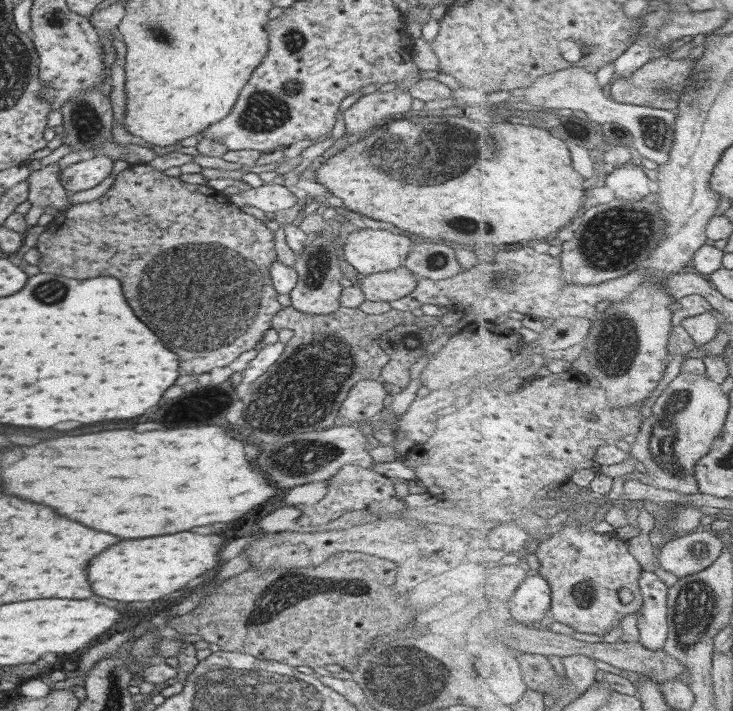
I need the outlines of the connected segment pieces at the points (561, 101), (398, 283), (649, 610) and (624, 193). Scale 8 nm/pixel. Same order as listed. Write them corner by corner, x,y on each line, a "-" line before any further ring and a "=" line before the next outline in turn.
585,66
581,68
567,68
559,70
555,74
539,78
525,92
525,98
533,102
535,106
547,106
547,108
571,108
571,110
583,110
589,120
595,120
599,124
617,126
632,137
632,146
643,159
651,160
659,166
669,161
669,152
673,146
675,123
677,123
677,109
668,111
653,107
623,104
607,98
605,90
599,85
599,78
595,70
=
405,267
364,275
360,289
364,300
391,302
409,294
416,285
417,277
=
644,571
639,588
645,599
641,615
637,618
639,640
651,650
662,650
669,638
668,597
670,588
652,572
=
632,161
611,172
605,180
605,186
613,190
615,198
630,201
645,199
655,189
655,183
645,174
645,168

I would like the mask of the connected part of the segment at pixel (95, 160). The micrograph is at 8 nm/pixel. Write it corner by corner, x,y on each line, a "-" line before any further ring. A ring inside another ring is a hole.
105,155
83,157
83,159
71,166
60,170
60,185
70,194
93,188
110,174
113,160

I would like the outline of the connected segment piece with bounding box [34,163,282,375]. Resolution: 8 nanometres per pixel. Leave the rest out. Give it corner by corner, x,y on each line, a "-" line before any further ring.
148,163
129,165
125,170
116,174
115,179
102,196
90,202
70,205
60,211
58,215
55,215
44,226
44,231
37,237
34,247
41,255
38,260
40,272
59,274
59,276
77,278
77,280
81,280
81,278
93,278
93,276
101,276
101,274
119,278
121,290
123,290
123,296
125,296
125,302
131,306
131,310
137,314
137,318
141,318
141,322
145,322
145,326
149,326
149,330
153,330
153,334
157,334
157,338
163,342
163,346
169,348
169,350
173,350
173,354
177,354
179,368
183,370
183,374
198,375
203,374
203,372
209,373
212,368
228,366
241,352
251,350
254,344
261,340
261,336
265,330
276,326
274,316
282,308
279,302
277,302
276,296
278,294
272,287
268,271
268,266
276,260
274,232
265,227
258,219
243,213
239,210
239,207
232,205
226,196
214,189
210,183
205,185
195,185
185,182
178,183
177,177
166,176
163,171
156,171

